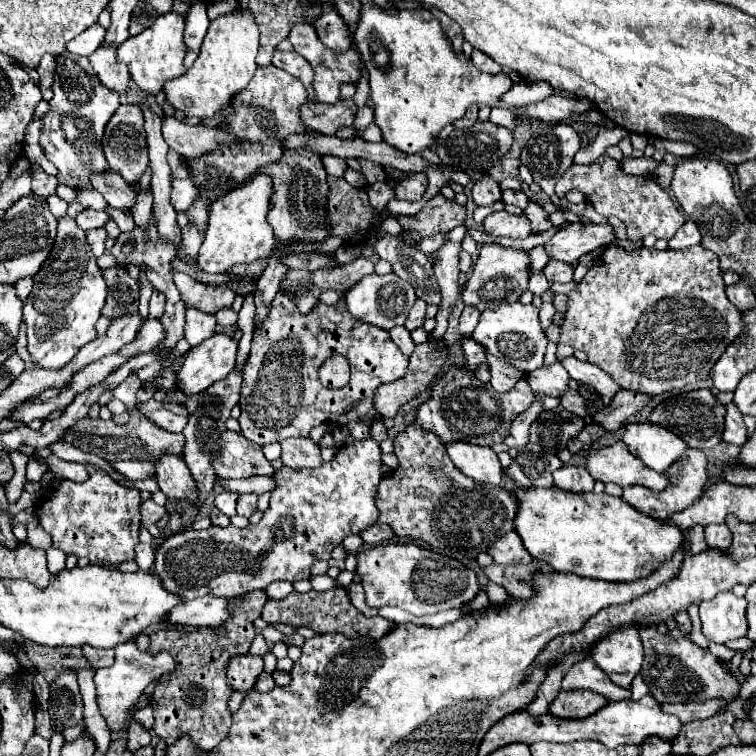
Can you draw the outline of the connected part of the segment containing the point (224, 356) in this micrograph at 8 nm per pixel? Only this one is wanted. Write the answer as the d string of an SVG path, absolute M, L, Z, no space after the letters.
M213 333L203 343L185 353L183 367L177 373L177 385L183 393L195 395L219 379L225 379L237 357L237 341L225 333Z

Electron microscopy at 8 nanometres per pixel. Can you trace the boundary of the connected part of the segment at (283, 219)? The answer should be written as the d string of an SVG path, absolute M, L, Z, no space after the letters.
M307 149L285 151L279 163L267 163L267 167L259 167L255 175L265 173L273 181L271 193L271 209L267 213L267 223L271 225L275 237L281 243L295 241L303 245L325 243L331 237L329 215L327 215L327 173L323 169L321 157Z

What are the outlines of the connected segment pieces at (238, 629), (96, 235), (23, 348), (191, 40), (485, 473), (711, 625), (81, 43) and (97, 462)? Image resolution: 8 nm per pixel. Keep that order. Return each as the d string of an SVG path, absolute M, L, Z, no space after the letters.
M251 591L243 597L243 601L235 607L231 619L227 619L227 637L217 637L211 627L203 627L193 633L183 631L157 631L151 635L151 649L159 651L165 649L177 659L177 669L171 677L165 677L157 683L151 695L151 707L155 713L153 731L159 739L167 745L173 745L183 735L189 735L191 741L201 751L211 751L217 747L223 737L229 735L229 727L233 715L227 707L227 701L233 693L231 685L227 683L227 663L231 657L249 653L249 647L255 639L253 619L261 615L261 609L267 601L265 591Z
M91 229L87 231L87 241L91 245L91 253L95 257L101 257L105 251L105 241L107 241L107 231L105 229Z
M24 322L21 324L18 333L17 353L19 353L19 357L25 361L25 369L27 369L27 371L29 371L29 369L35 369L35 363L31 363L31 357L27 355L26 325Z
M191 1L189 11L185 13L185 45L187 45L187 57L185 57L185 67L189 69L193 61L199 55L201 41L205 37L205 31L209 27L209 17L207 17L207 7L203 1Z
M449 443L447 453L451 461L467 477L479 483L499 485L503 479L503 467L491 447L479 447L471 443Z
M731 591L721 593L711 601L703 601L699 605L703 635L713 643L725 643L729 639L745 637L747 633L745 607L747 601L743 597L735 597Z
M95 23L89 29L85 29L81 35L77 35L75 39L71 39L67 43L67 51L73 53L73 55L89 57L101 45L103 37L105 37L105 29L99 23Z
M57 441L57 443L51 445L51 451L53 451L53 455L57 455L59 459L65 459L65 461L77 461L77 463L83 463L83 465L95 465L95 467L107 471L115 481L121 481L121 483L129 481L125 475L121 475L121 473L119 473L109 461L105 461L103 457L93 455L93 453L85 453L85 451L77 449L77 447L73 447L71 443Z

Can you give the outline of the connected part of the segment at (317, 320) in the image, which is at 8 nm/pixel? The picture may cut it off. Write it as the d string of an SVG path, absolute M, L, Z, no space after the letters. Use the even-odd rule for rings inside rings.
M279 291L271 303L269 317L253 333L251 353L243 367L243 385L241 385L241 401L239 401L241 431L249 441L263 447L267 443L277 443L287 437L303 437L303 435L307 437L307 433L305 433L307 421L309 421L309 431L311 431L313 427L317 427L321 423L347 425L349 421L355 421L355 419L371 419L377 413L371 403L375 389L381 383L403 377L407 371L407 363L409 363L409 359L399 351L399 347L393 343L393 339L389 337L387 331L383 331L375 325L357 321L351 315L347 315L343 301L339 301L335 307L317 303L311 313L301 315L295 309L295 303L291 303L291 299ZM331 355L343 355L349 359L351 381L345 389L327 389L319 381L319 367Z

